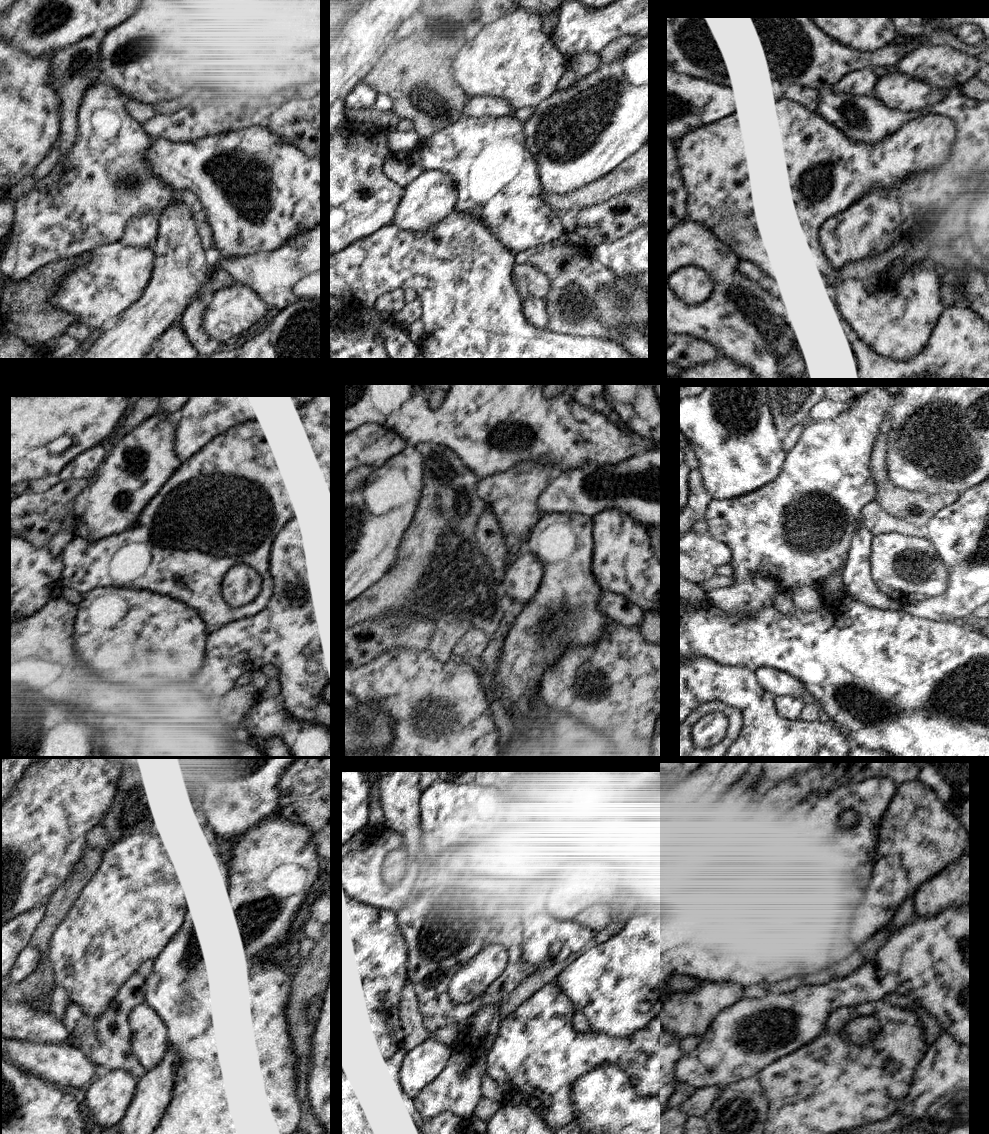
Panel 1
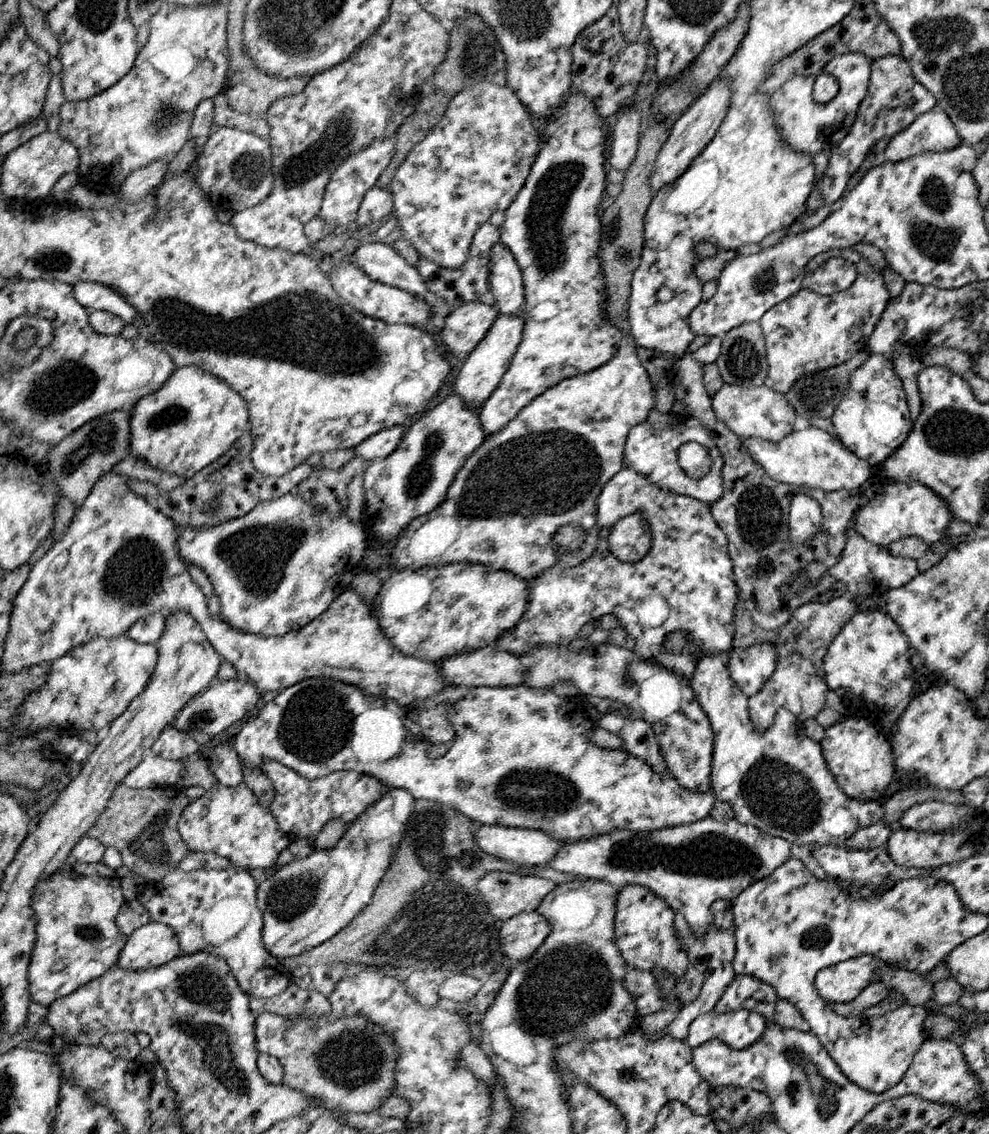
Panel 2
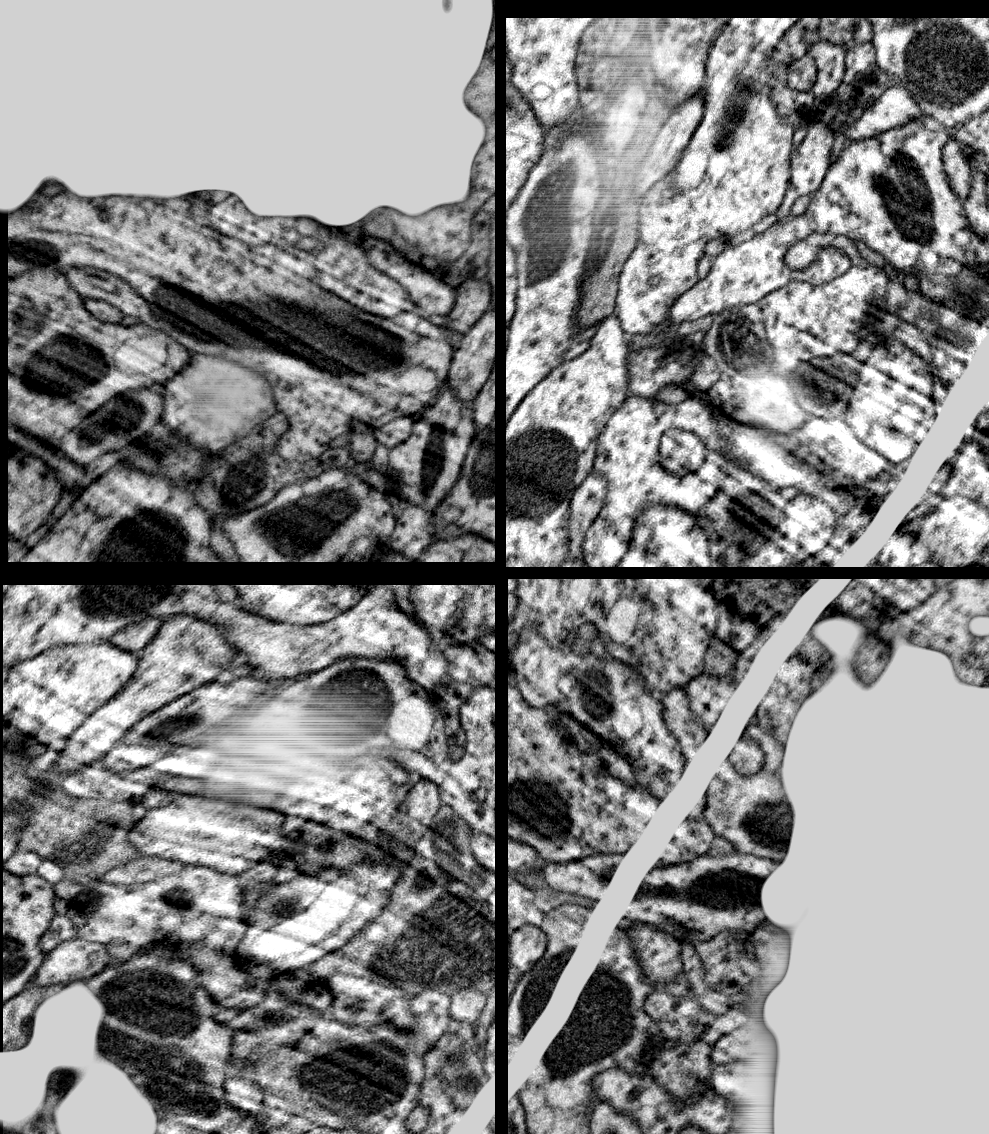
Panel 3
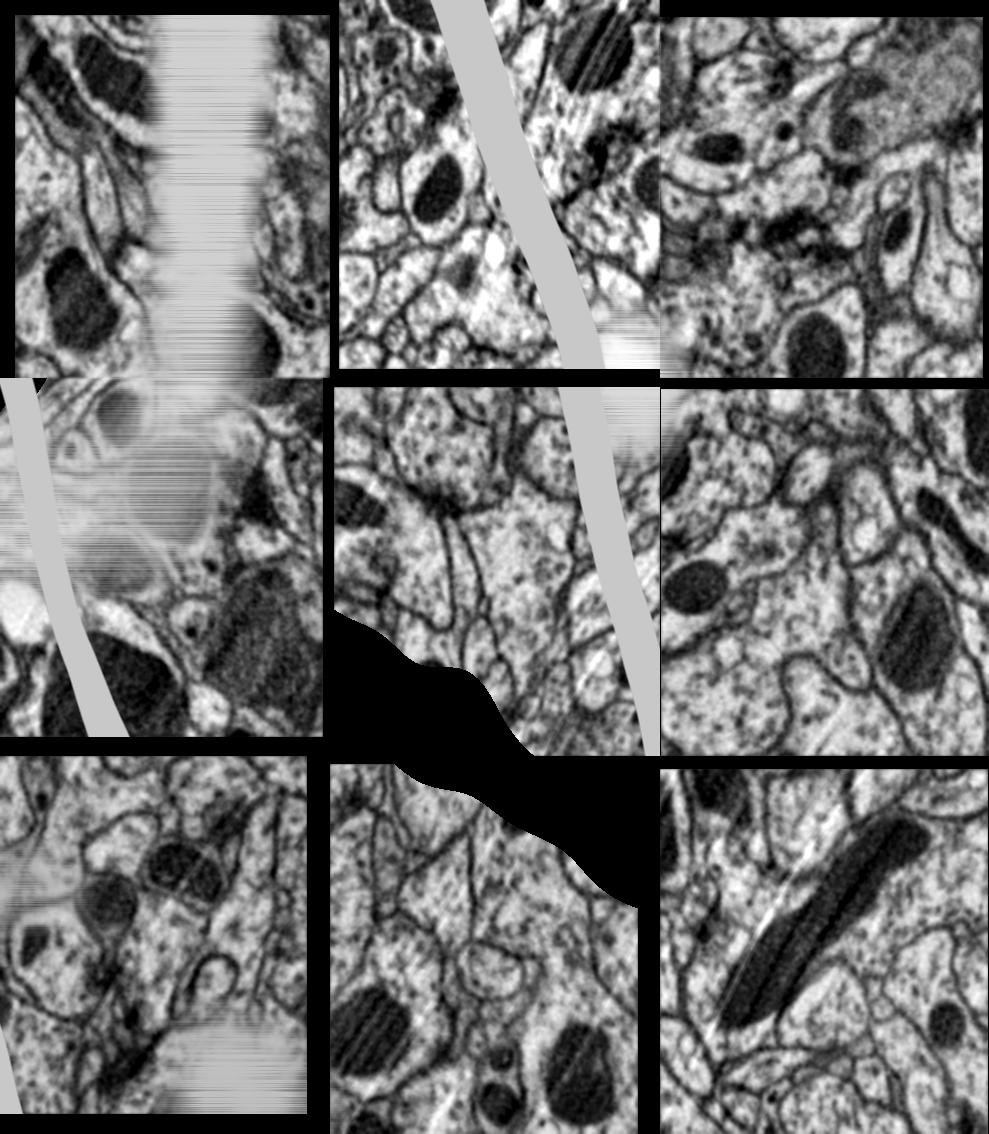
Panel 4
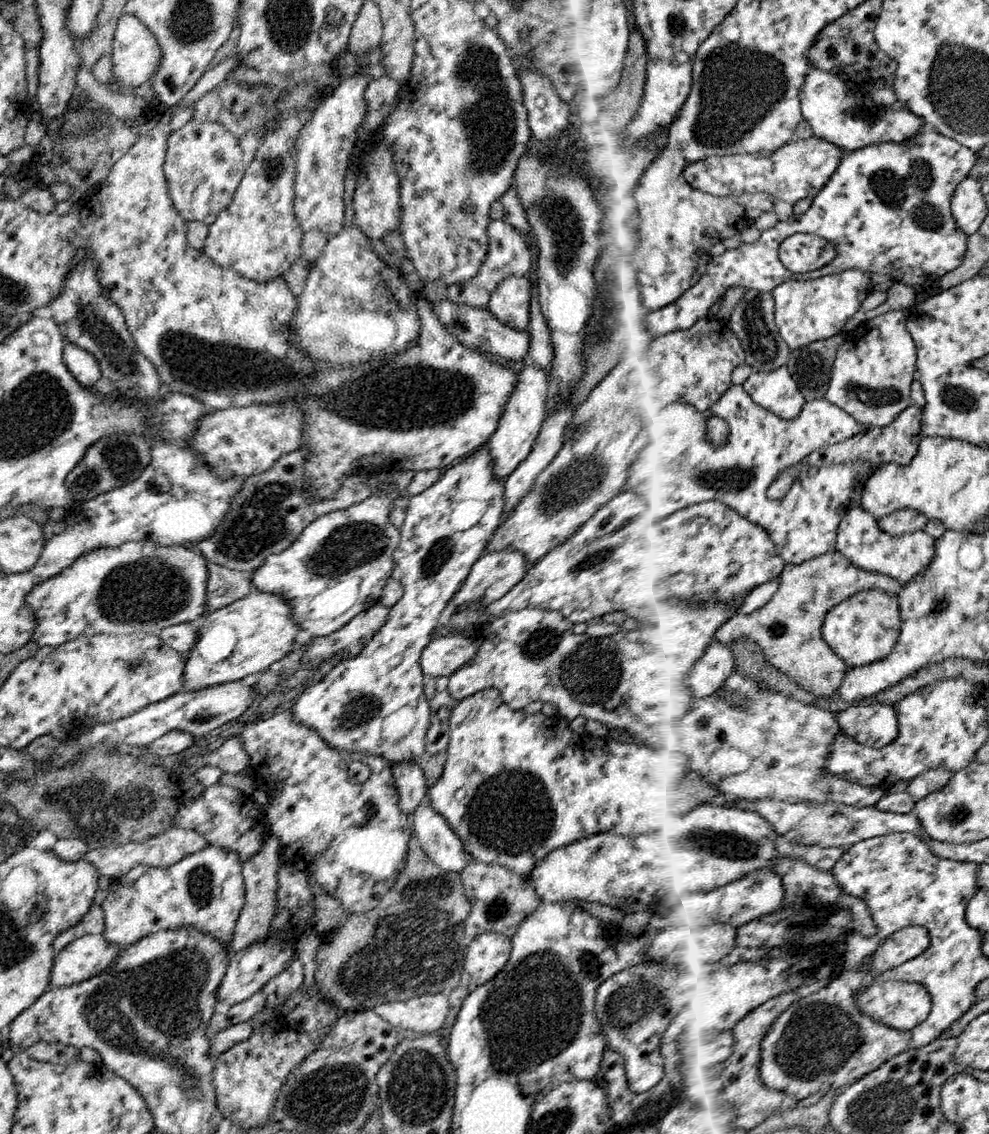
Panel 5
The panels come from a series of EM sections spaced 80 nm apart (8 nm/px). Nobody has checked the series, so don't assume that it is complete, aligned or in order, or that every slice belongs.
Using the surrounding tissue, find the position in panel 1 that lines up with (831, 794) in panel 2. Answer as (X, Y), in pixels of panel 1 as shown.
(818, 37)

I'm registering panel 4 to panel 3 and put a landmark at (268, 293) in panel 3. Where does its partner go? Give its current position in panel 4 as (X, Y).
(861, 928)

